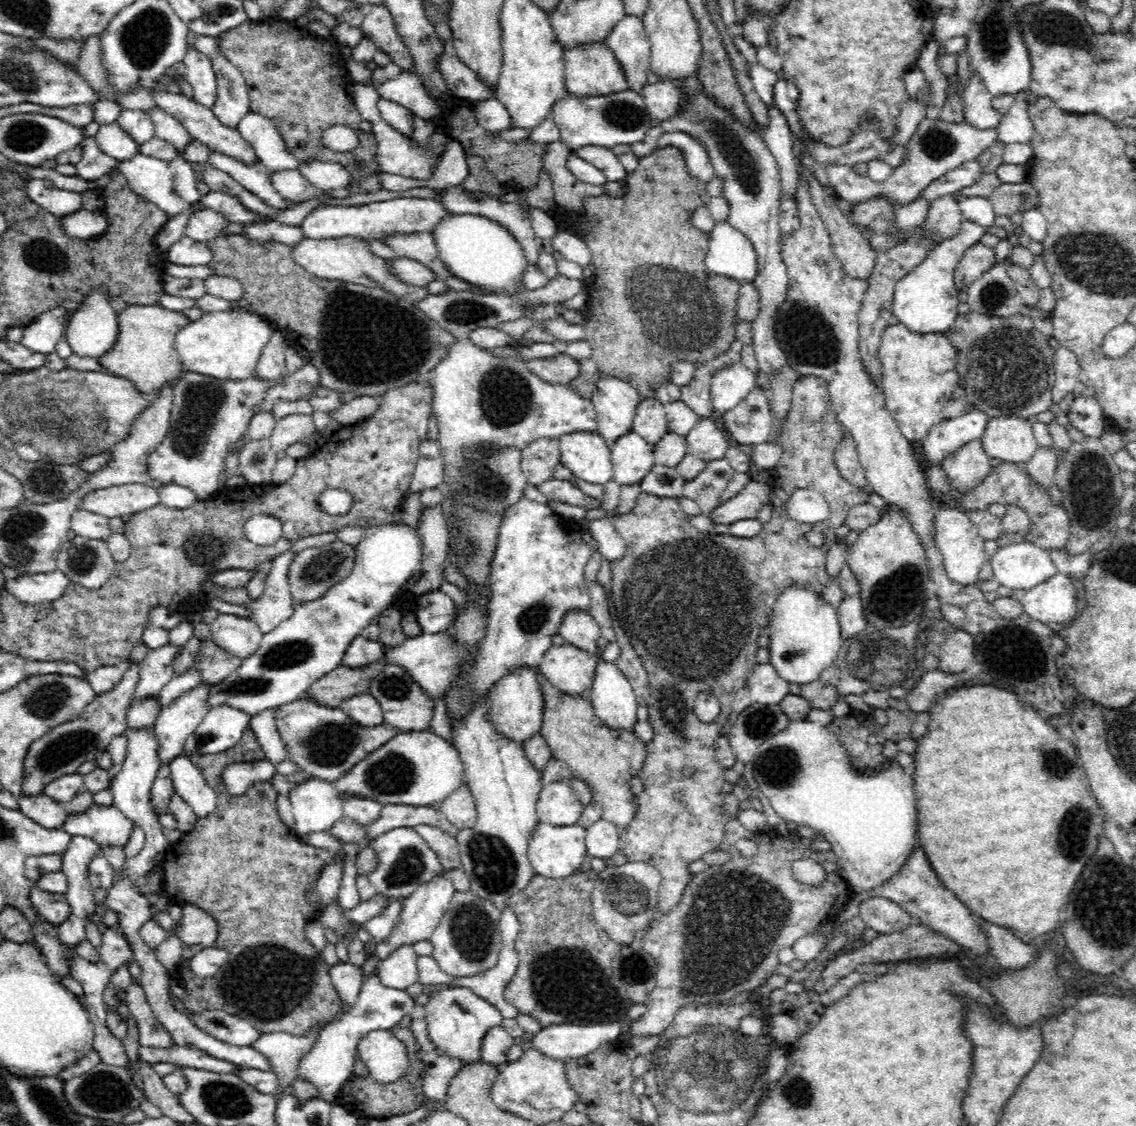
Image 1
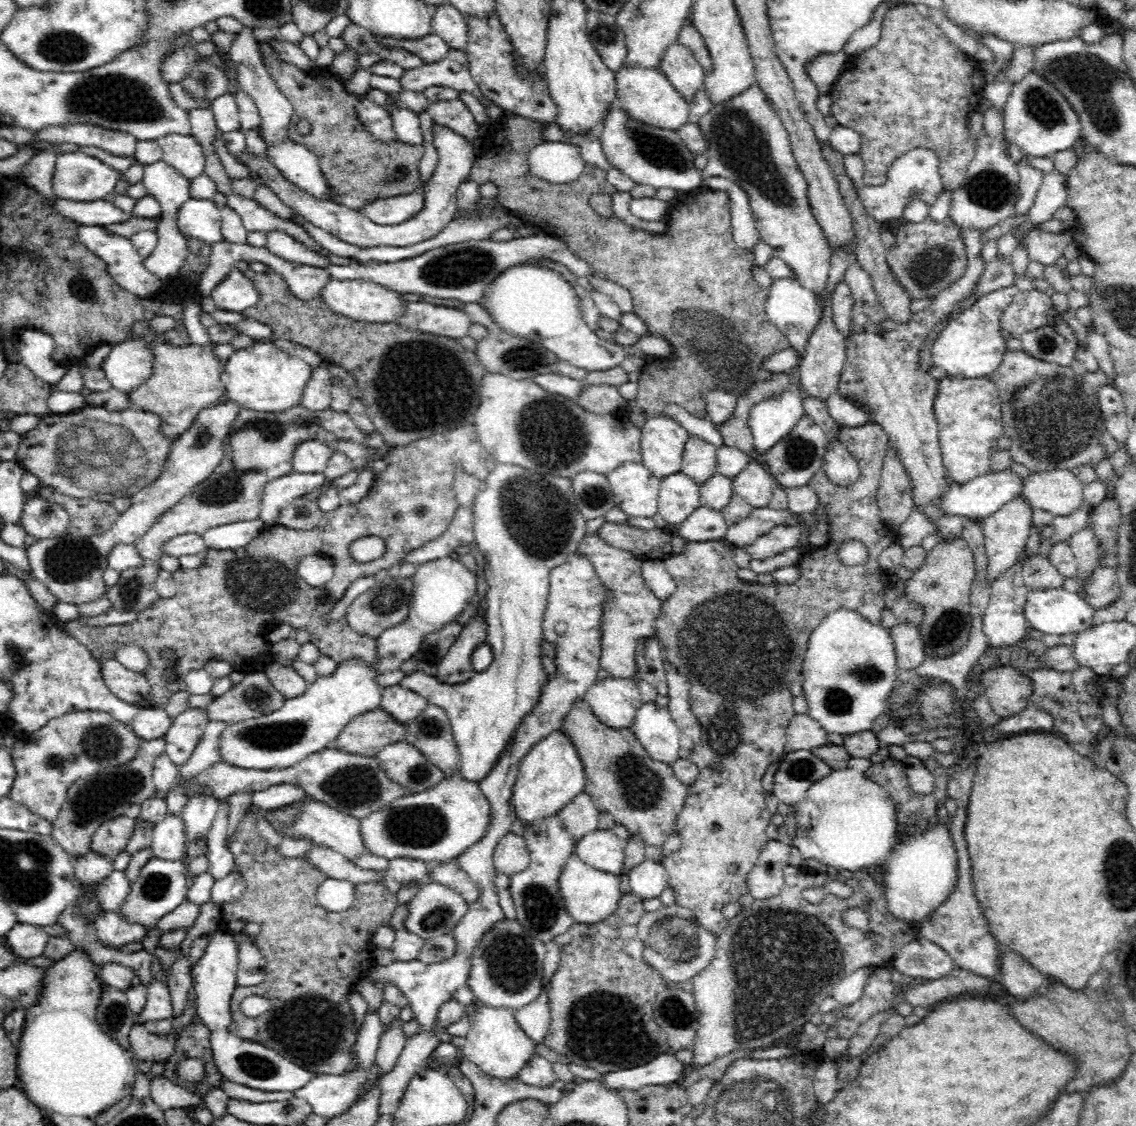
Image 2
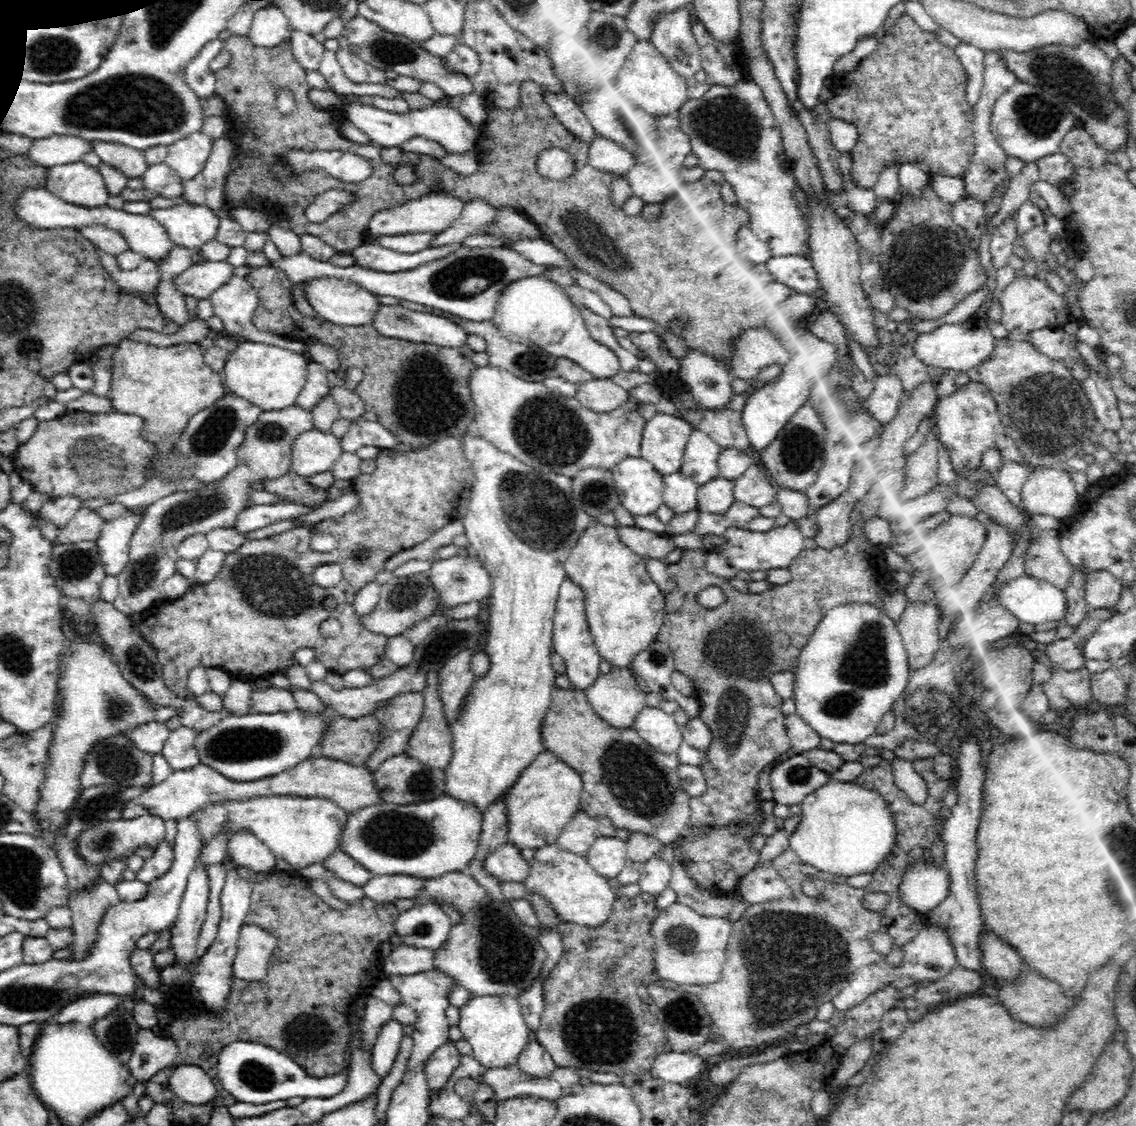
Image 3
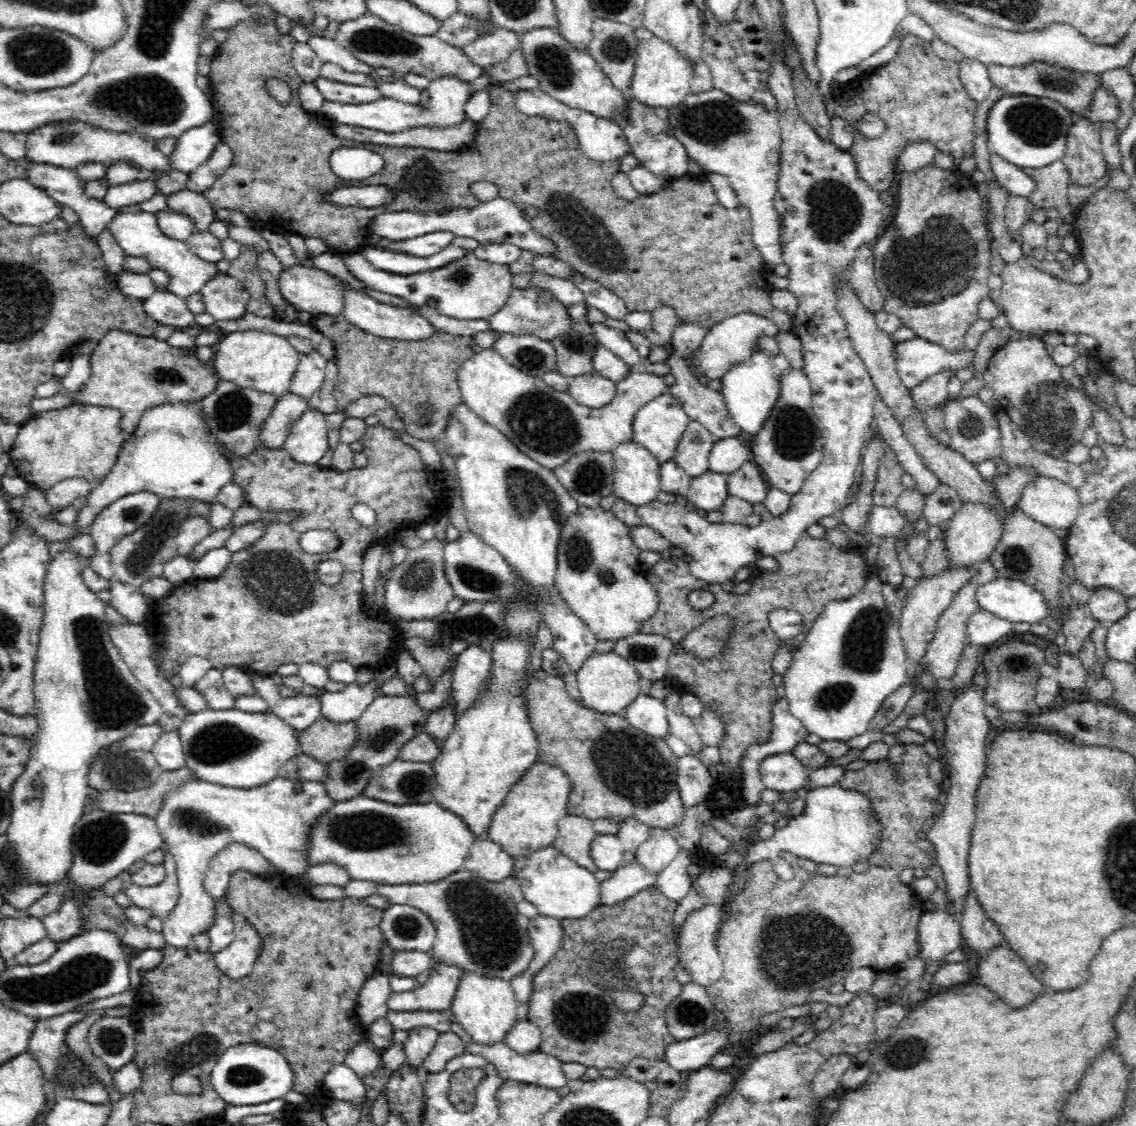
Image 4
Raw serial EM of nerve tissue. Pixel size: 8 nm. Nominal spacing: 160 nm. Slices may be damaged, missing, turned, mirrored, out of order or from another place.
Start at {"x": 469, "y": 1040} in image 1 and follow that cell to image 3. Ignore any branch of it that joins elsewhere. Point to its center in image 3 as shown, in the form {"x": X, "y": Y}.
{"x": 493, "y": 1025}

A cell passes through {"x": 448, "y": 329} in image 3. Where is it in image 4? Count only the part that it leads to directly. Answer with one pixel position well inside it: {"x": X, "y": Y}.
{"x": 389, "y": 322}

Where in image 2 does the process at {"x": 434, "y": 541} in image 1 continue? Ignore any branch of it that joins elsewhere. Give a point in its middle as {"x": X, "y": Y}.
{"x": 456, "y": 667}

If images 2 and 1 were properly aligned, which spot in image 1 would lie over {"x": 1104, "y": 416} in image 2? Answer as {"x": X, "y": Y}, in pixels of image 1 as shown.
{"x": 1054, "y": 367}

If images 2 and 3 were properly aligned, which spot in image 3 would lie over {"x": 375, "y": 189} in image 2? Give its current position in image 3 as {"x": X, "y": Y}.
{"x": 378, "y": 194}

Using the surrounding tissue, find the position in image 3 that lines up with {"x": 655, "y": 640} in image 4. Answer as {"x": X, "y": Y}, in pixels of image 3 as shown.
{"x": 658, "y": 645}

